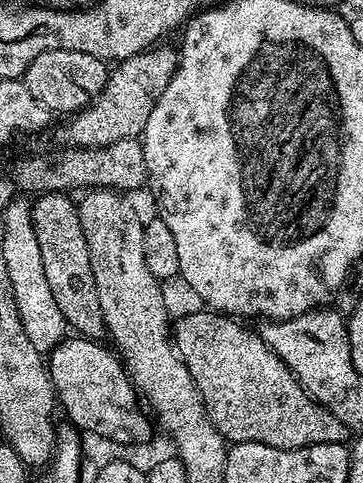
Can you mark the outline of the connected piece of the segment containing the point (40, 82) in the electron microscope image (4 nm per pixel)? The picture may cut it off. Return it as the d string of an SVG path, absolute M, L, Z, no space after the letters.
M44 51L32 59L27 67L24 80L28 91L32 91L32 99L44 103L51 114L66 113L73 115L94 104L94 100L102 94L108 76L107 62L96 55L84 55L84 51Z

